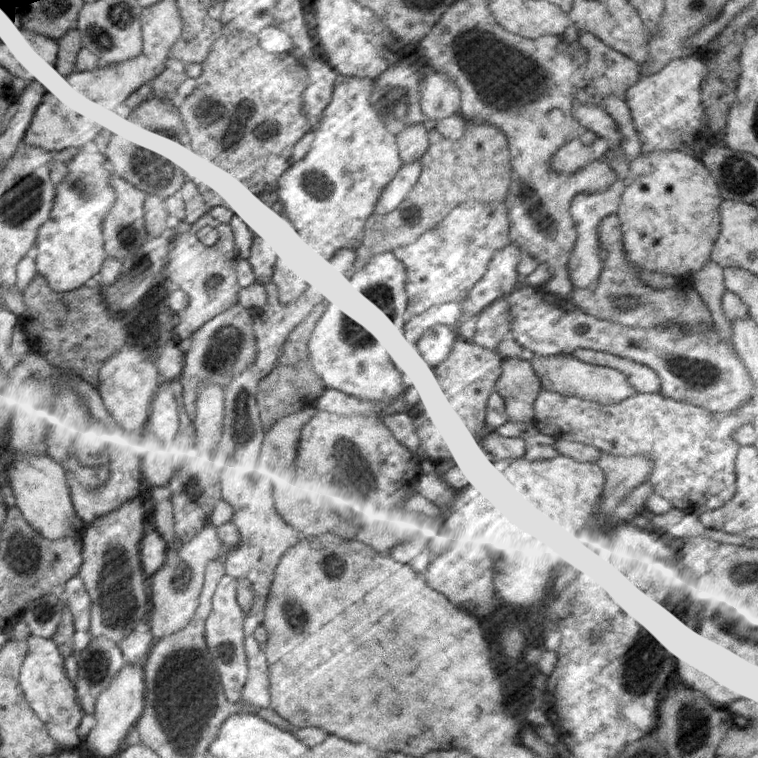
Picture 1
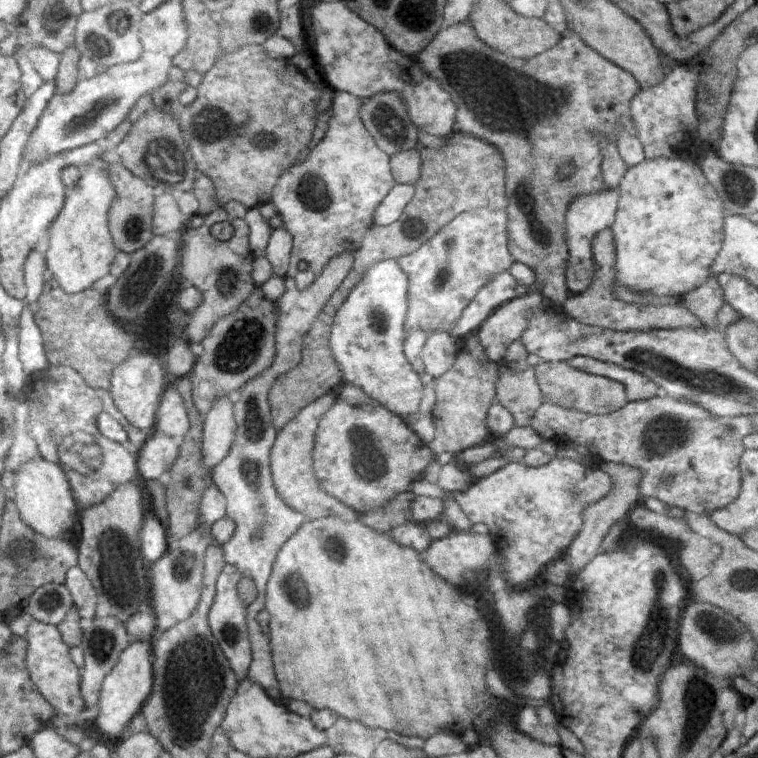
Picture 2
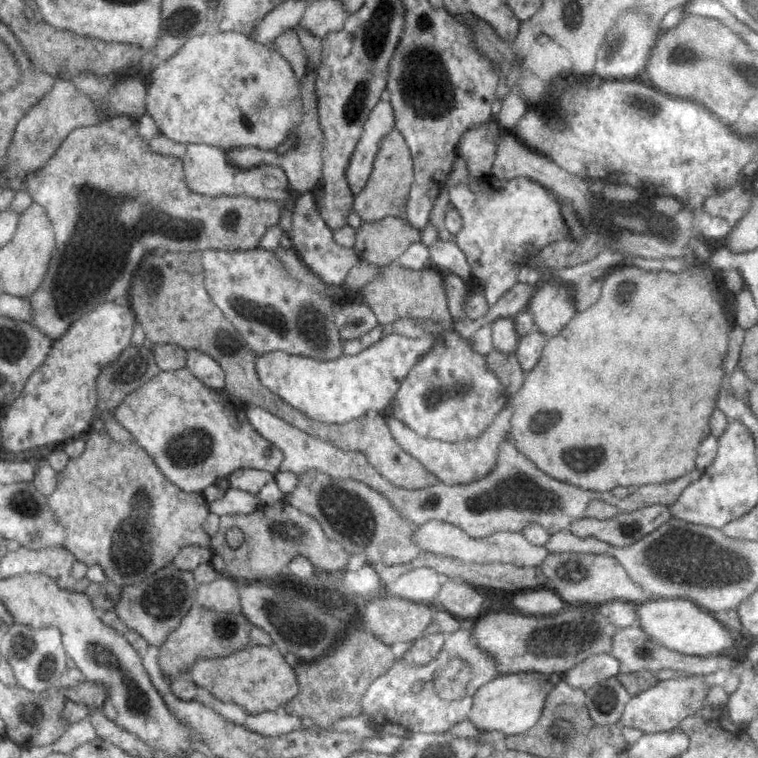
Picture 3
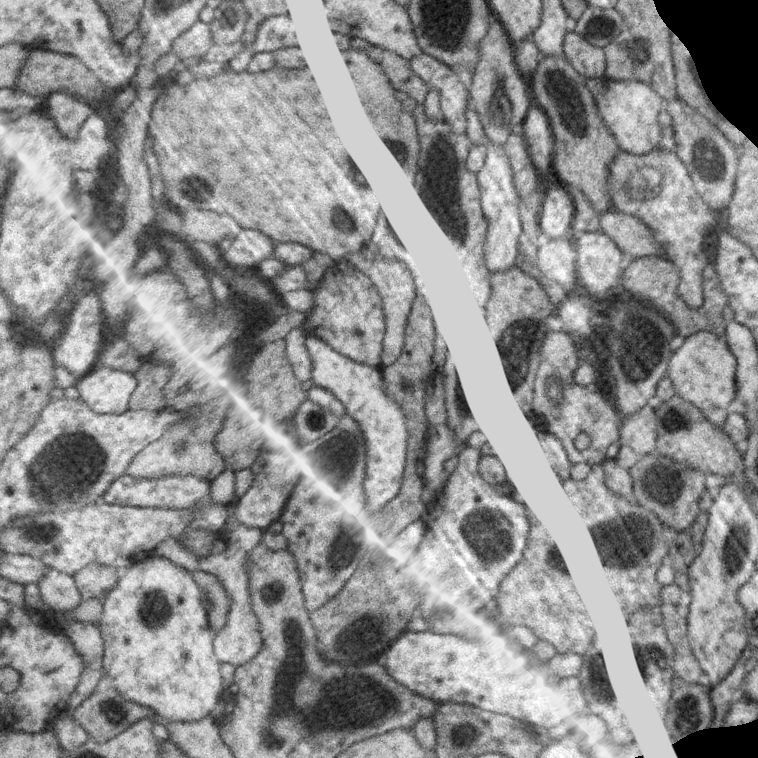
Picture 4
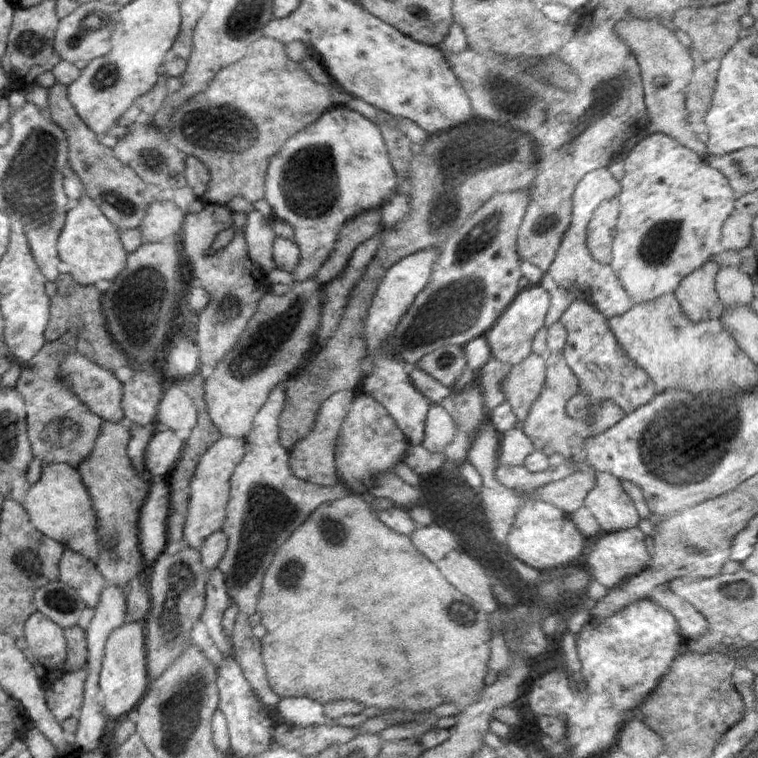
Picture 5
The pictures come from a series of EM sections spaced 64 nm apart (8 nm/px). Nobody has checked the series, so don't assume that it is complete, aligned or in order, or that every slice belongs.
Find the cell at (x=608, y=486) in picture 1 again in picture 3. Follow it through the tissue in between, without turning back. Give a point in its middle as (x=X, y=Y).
(x=513, y=159)

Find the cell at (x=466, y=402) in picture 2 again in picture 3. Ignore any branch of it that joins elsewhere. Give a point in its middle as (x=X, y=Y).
(x=395, y=293)

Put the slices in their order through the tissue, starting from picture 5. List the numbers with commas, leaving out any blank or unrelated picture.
5, 4, 3, 2, 1

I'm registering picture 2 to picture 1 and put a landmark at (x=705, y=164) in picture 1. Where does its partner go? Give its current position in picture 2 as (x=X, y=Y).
(x=703, y=176)

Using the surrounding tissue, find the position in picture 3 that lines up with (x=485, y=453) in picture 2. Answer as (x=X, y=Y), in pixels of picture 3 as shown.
(x=451, y=272)

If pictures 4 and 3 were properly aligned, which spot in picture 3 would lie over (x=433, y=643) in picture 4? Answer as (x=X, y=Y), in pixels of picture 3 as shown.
(x=110, y=350)

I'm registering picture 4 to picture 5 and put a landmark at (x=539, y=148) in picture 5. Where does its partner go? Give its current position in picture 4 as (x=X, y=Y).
(x=308, y=665)

